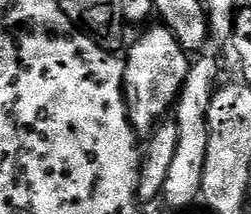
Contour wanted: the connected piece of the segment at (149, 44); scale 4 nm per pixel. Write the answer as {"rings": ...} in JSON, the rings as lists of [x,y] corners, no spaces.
{"rings":[[[156,24],[133,47],[130,45],[129,58],[125,63],[125,106],[129,109],[129,122],[137,131],[138,135],[148,136],[158,129],[166,121],[165,113],[176,107],[188,81],[189,68],[191,65],[190,55],[181,47],[177,38],[163,24]]]}

